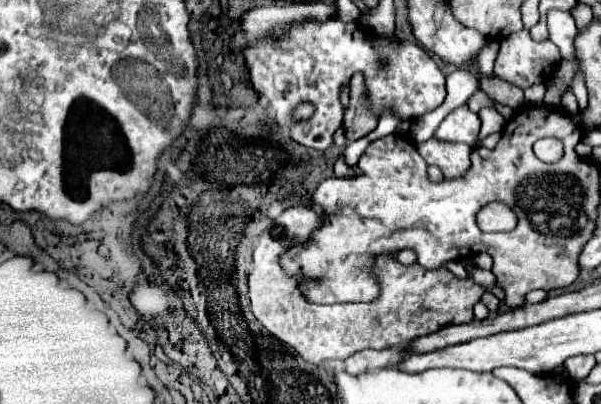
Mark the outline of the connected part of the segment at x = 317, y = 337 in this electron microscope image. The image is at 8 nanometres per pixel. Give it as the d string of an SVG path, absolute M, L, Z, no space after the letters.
M297 205L294 208L288 208L282 216L278 216L274 220L272 228L268 228L260 236L258 246L254 250L254 268L252 268L250 280L248 280L254 316L278 340L292 346L306 362L310 362L314 366L320 366L326 360L336 360L336 358L346 360L354 352L360 352L360 350L366 350L366 348L382 350L382 348L410 344L414 338L432 334L438 328L474 320L472 308L484 294L482 286L478 286L472 280L460 280L454 274L450 274L446 268L428 270L428 268L422 268L420 264L404 266L396 260L396 256L378 256L378 264L374 264L374 276L378 276L378 284L380 284L378 300L372 300L372 302L366 302L366 304L330 304L330 306L310 304L308 300L302 300L302 292L298 292L298 284L294 284L294 280L290 280L282 272L282 266L278 264L278 260L282 258L282 252L286 252L286 248L294 248L294 244L302 244L302 240L306 240L306 236L310 236L310 232L314 232L322 226L328 218L328 216L310 205Z

